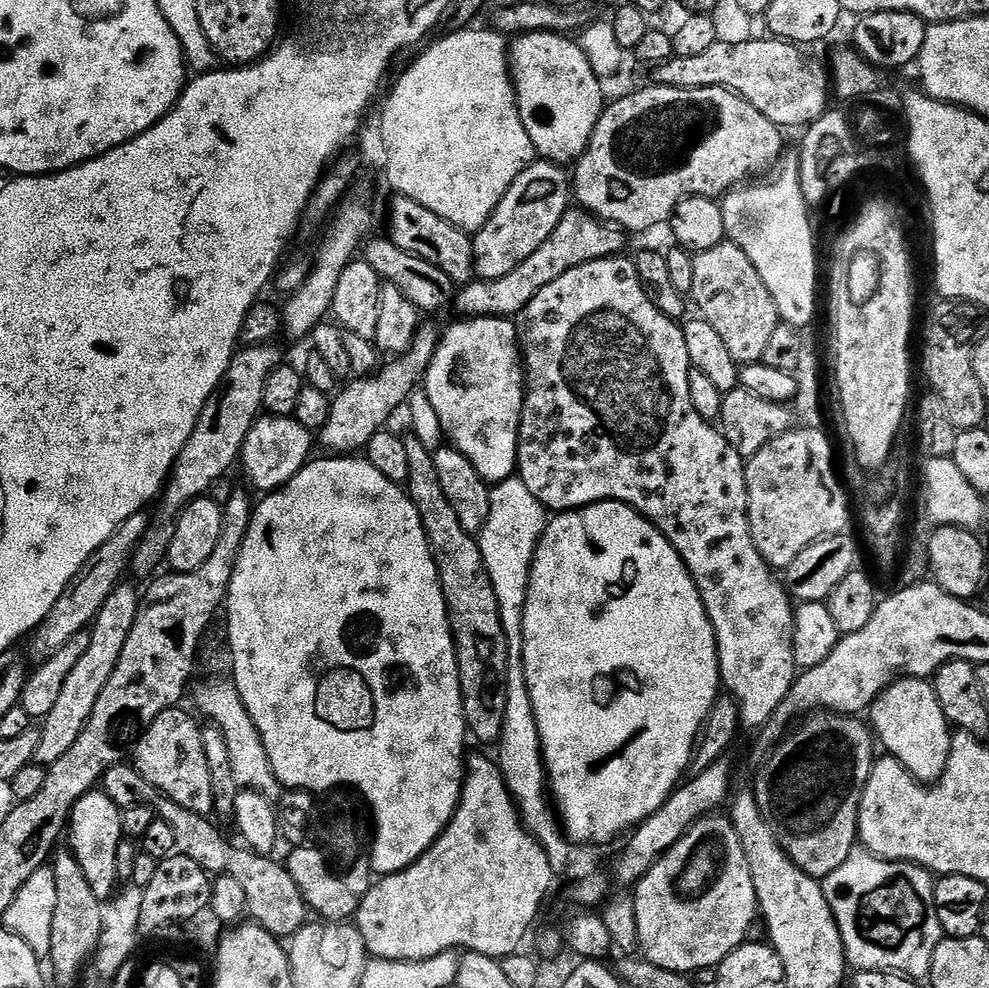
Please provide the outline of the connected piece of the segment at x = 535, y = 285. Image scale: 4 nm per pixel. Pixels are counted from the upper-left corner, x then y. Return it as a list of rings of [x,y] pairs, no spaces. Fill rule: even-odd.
[[[570,210],[554,226],[554,234],[538,246],[526,258],[526,262],[521,262],[519,266],[514,266],[510,274],[502,274],[502,278],[497,280],[481,280],[473,278],[469,284],[463,285],[455,293],[454,305],[460,311],[459,315],[464,318],[475,318],[477,316],[498,316],[501,318],[516,318],[526,306],[530,306],[530,298],[542,290],[542,286],[550,286],[554,278],[562,278],[566,270],[574,270],[586,262],[601,260],[607,256],[618,256],[625,251],[625,233],[617,228],[615,224],[609,224],[606,220],[592,215],[591,212],[583,210]]]

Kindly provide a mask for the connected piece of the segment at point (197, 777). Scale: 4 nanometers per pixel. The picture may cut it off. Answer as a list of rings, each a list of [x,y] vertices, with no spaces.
[[[183,707],[167,708],[148,728],[140,733],[134,745],[134,767],[150,786],[154,786],[161,796],[168,796],[178,806],[194,810],[194,814],[211,817],[214,795],[210,786],[209,767],[202,748],[201,725],[196,725],[197,717],[183,712]]]

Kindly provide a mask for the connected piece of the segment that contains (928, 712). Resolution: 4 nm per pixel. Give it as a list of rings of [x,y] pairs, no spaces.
[[[924,678],[893,680],[870,705],[871,712],[870,727],[875,739],[884,743],[883,751],[894,757],[916,780],[939,780],[950,758],[954,732],[942,714],[942,706],[931,683]]]

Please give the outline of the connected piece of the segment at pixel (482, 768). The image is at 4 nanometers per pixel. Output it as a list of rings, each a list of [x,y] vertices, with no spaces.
[[[476,752],[467,757],[464,761],[464,785],[460,791],[460,803],[456,805],[456,813],[452,815],[452,821],[442,830],[439,838],[421,854],[409,868],[403,868],[401,872],[395,872],[389,876],[380,876],[379,879],[369,887],[367,894],[362,898],[360,909],[357,910],[354,923],[358,931],[362,934],[365,946],[368,947],[369,957],[377,960],[425,960],[434,958],[443,952],[453,950],[463,950],[464,952],[477,952],[486,954],[490,958],[501,961],[506,956],[513,956],[521,951],[524,939],[528,936],[528,931],[532,928],[532,923],[536,920],[536,915],[540,912],[540,907],[544,904],[544,899],[548,896],[548,891],[552,888],[554,873],[550,866],[550,858],[546,858],[546,852],[537,842],[528,829],[524,827],[524,822],[520,818],[520,812],[516,809],[516,804],[508,793],[506,782],[500,773],[499,763],[482,753]]]

